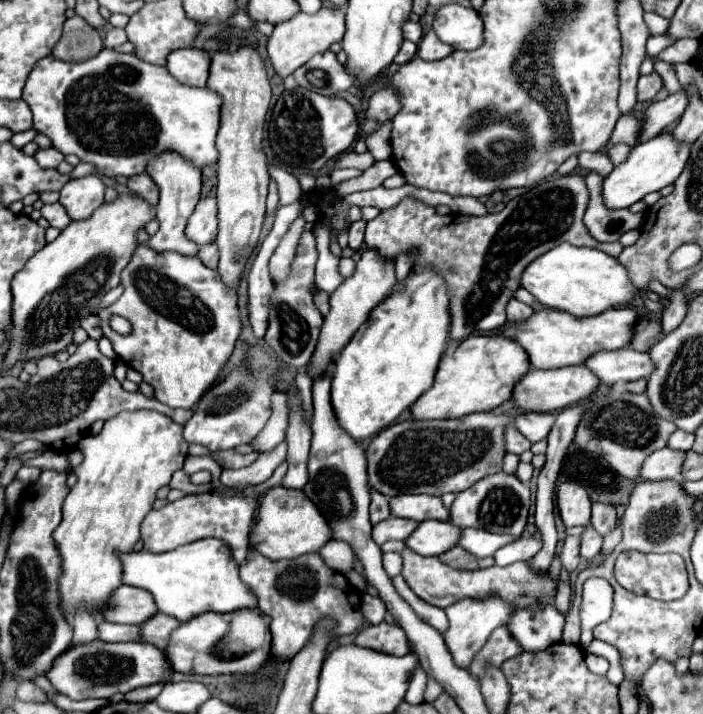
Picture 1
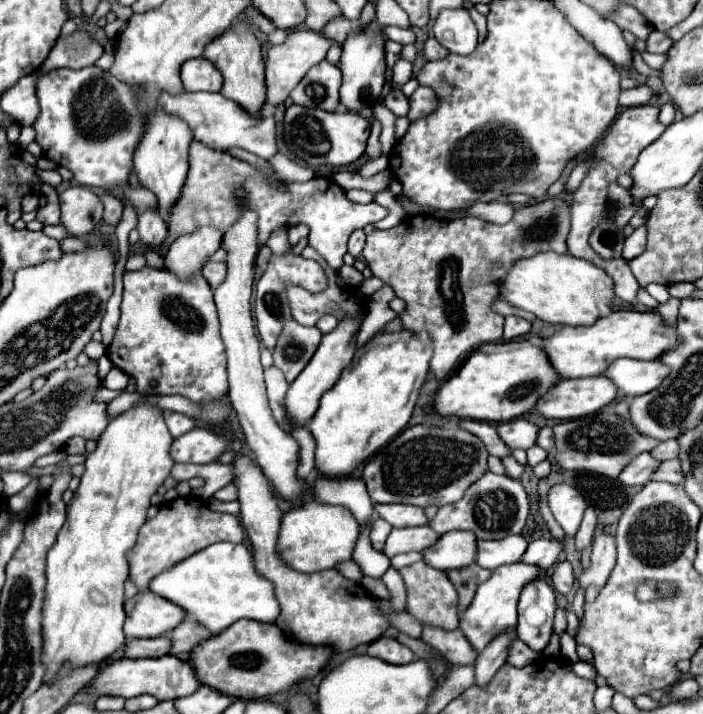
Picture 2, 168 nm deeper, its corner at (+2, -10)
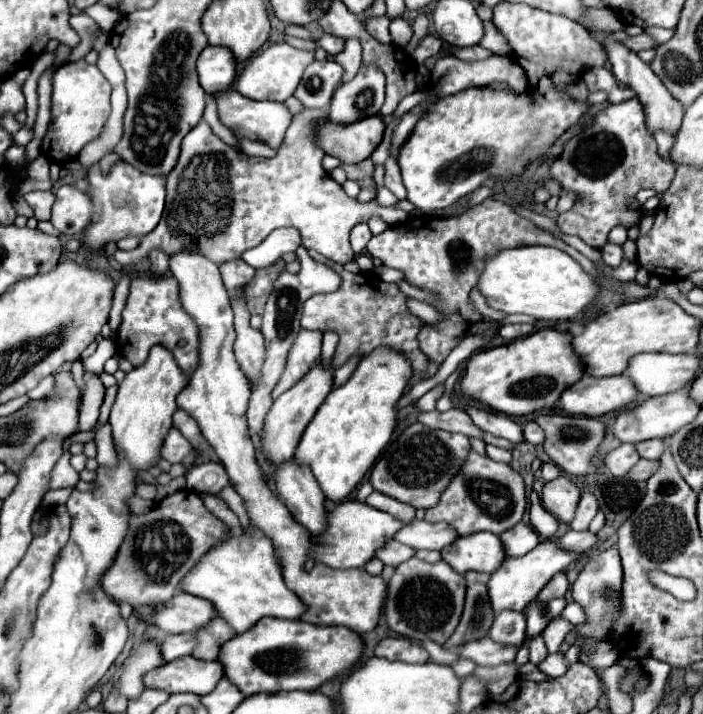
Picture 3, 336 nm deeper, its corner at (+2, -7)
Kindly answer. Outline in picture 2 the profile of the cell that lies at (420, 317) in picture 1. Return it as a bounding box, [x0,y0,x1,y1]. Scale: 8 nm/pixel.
[308,332,432,474]

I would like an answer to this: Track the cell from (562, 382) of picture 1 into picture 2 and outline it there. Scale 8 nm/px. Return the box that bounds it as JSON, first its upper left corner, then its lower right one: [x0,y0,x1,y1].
[536,376,618,420]

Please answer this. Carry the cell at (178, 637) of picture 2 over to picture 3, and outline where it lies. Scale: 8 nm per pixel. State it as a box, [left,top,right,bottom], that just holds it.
[194,617,236,661]

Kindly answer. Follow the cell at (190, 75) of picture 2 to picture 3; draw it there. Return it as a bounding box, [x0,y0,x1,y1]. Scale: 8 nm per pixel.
[196,45,238,93]

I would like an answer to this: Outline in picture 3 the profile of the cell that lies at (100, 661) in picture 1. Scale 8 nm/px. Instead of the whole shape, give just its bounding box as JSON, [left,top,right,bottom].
[146,657,224,695]

